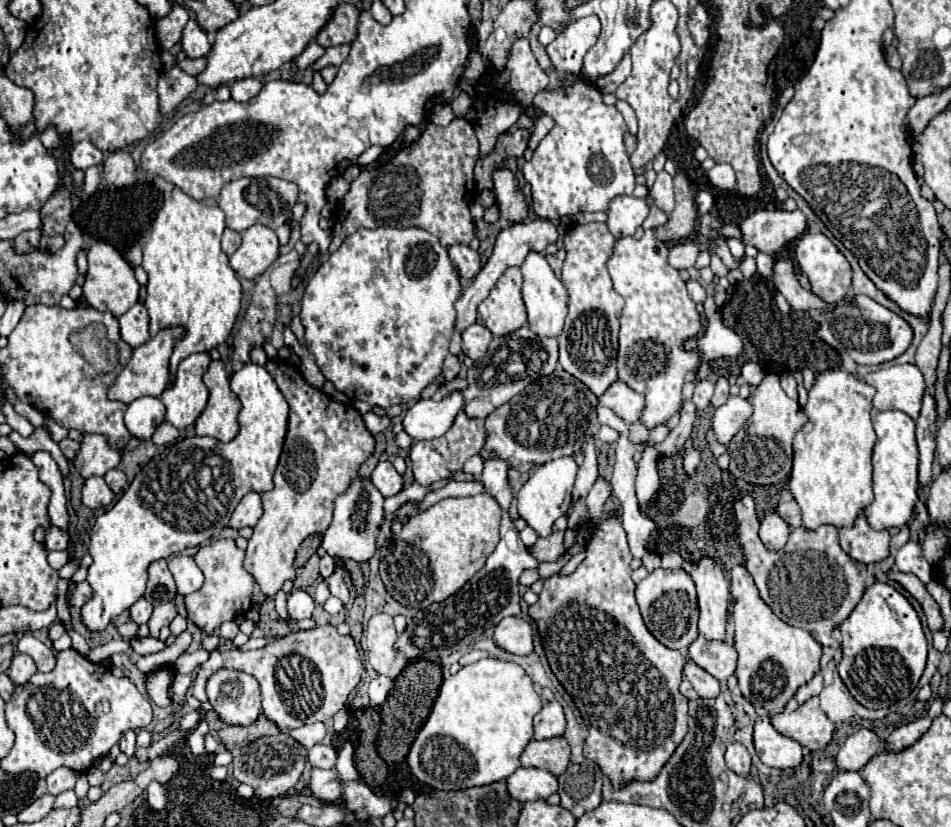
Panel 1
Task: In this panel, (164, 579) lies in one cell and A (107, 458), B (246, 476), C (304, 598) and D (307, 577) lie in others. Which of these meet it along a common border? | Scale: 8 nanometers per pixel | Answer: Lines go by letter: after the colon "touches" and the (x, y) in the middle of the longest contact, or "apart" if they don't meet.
A: apart
B: touches (148, 573)
C: apart
D: apart

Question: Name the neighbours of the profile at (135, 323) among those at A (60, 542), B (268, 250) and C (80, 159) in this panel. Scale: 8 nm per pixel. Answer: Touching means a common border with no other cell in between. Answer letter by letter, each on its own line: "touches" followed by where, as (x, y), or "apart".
A: apart
B: apart
C: apart

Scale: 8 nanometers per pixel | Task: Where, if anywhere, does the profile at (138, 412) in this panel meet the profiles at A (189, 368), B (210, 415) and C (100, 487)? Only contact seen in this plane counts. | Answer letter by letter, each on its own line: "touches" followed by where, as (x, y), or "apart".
A: touches (164, 406)
B: apart
C: apart

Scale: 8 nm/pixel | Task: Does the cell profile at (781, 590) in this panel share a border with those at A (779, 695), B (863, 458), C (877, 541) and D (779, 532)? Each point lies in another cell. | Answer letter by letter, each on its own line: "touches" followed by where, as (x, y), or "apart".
A: touches (776, 613)
B: touches (819, 527)
C: touches (847, 553)
D: touches (765, 545)

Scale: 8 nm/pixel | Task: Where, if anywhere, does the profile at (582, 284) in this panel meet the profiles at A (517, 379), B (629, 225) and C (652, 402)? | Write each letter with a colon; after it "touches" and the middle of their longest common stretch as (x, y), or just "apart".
A: touches (558, 350)
B: touches (610, 231)
C: touches (621, 310)

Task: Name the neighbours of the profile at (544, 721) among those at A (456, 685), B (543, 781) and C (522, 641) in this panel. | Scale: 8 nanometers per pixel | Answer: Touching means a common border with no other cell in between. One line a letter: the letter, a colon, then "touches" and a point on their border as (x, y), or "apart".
A: touches (533, 718)
B: apart
C: apart

